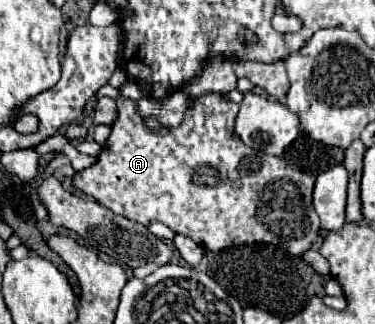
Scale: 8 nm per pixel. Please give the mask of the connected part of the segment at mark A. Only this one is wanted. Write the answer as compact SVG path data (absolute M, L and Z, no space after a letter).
M209 92L209 94L203 94L199 98L193 98L191 106L185 110L185 118L179 126L165 126L165 130L151 130L145 126L143 122L143 116L139 114L137 110L137 102L131 100L131 98L123 98L119 96L117 98L117 108L119 108L119 116L117 120L113 122L111 126L111 136L107 138L107 142L103 144L103 150L101 154L97 156L97 162L89 168L85 168L83 172L77 172L75 178L73 178L73 186L83 190L85 194L93 196L99 204L107 206L109 210L113 210L115 214L121 214L129 220L135 220L135 222L141 222L141 224L149 224L151 220L159 220L163 222L165 226L169 226L175 234L185 234L189 236L193 242L197 242L203 250L209 250L209 252L219 252L223 248L229 248L229 246L239 246L239 244L255 244L255 242L267 242L267 244L279 244L283 242L283 230L285 230L285 218L289 218L291 212L297 212L293 214L293 218L289 218L289 248L285 252L293 254L293 256L301 256L303 252L307 252L313 242L317 240L319 236L319 218L313 210L313 202L311 202L311 196L313 196L313 176L307 176L307 174L301 174L299 170L295 168L289 168L289 164L283 160L283 158L277 158L277 156L269 156L265 152L257 152L249 146L245 146L235 134L233 134L233 118L237 118L237 110L239 106L235 102L231 102L225 94L217 94L217 92Z

